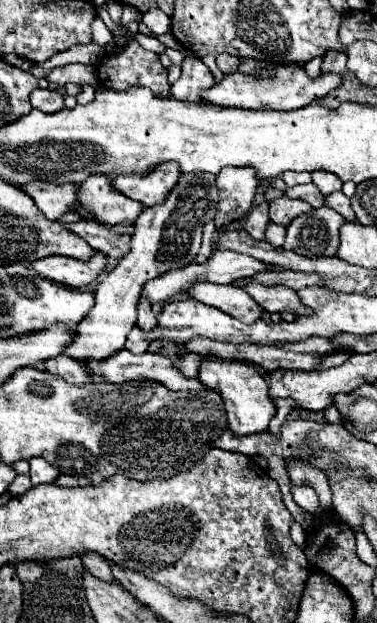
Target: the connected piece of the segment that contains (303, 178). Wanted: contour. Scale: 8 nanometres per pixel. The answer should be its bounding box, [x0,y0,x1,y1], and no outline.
[283,171,311,187]

